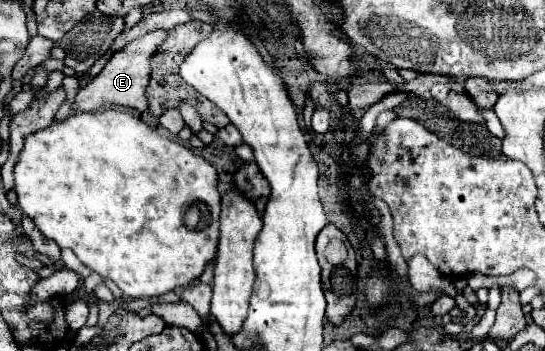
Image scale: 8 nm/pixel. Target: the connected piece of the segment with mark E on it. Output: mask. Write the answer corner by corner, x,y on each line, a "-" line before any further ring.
157,29
157,31
151,31
151,33
143,35
139,41
133,41
123,51
115,53
111,57
111,61
105,65
105,69
87,87
83,87
77,93
75,103
71,105
73,113
81,113
81,111
101,111
107,105
131,107
131,109
137,109
139,113
147,111
145,87
149,83
149,73
151,73
149,61
151,61
151,55
155,53
155,49
161,45
161,41
165,41
165,37
167,37
167,31

